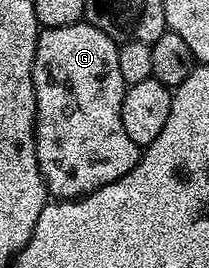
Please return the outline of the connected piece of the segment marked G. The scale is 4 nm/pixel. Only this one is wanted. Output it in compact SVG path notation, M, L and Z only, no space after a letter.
M81 21L74 25L62 25L61 27L43 28L34 49L34 97L36 98L36 152L38 153L38 165L44 178L44 184L48 186L49 196L53 200L80 199L84 195L94 193L102 189L102 185L110 185L110 181L118 181L118 177L126 177L130 169L136 168L140 160L142 149L126 134L122 125L122 97L126 84L122 81L122 72L118 70L118 45L102 29L98 29L93 23Z

